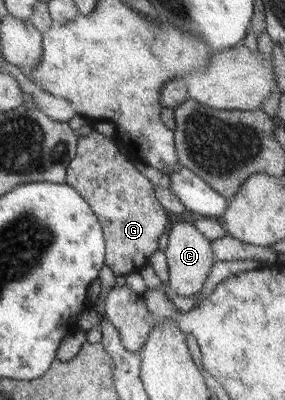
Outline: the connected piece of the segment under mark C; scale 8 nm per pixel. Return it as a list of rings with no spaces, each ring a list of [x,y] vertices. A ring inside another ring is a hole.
[[[184,220],[182,222],[177,221],[168,233],[168,248],[164,254],[166,254],[169,266],[168,285],[170,288],[178,296],[192,297],[196,292],[201,292],[212,265],[216,261],[213,255],[212,242],[207,240],[193,224]]]

